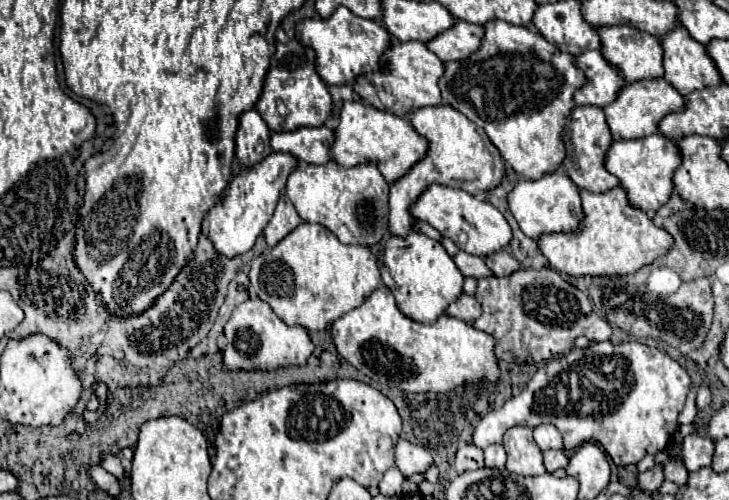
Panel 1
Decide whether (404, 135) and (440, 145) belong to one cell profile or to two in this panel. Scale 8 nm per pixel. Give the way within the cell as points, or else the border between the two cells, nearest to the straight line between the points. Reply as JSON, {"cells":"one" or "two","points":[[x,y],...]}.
{"cells":"two","points":[[390,185],[397,182],[417,162],[420,162],[427,155],[430,148],[429,140],[421,136],[413,128],[407,116]]}

